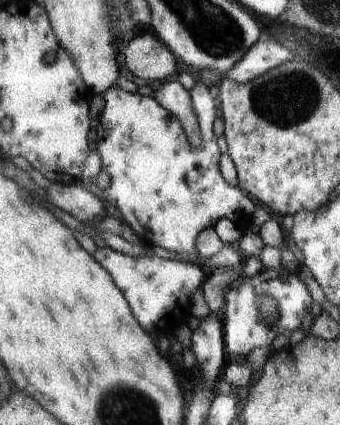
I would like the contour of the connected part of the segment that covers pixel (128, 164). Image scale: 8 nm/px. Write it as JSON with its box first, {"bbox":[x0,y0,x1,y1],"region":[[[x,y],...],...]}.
{"bbox":[94,78,261,256],"region":[[[196,78],[195,85],[189,91],[202,129],[203,143],[200,149],[193,149],[182,119],[157,99],[127,92],[118,86],[104,93],[106,106],[94,130],[96,147],[103,163],[102,184],[105,186],[106,199],[122,213],[123,222],[130,225],[140,241],[148,241],[151,245],[159,245],[185,256],[199,255],[195,243],[201,231],[215,227],[223,218],[248,225],[261,207],[259,202],[241,187],[233,185],[222,172],[224,153],[215,133],[221,107],[219,101],[213,99],[210,86]]]}

